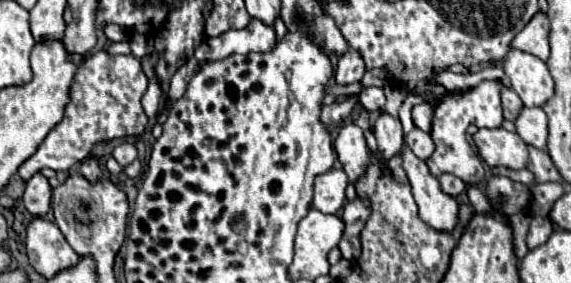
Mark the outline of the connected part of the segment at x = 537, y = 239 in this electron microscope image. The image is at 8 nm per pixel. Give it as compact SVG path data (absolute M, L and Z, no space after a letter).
M532 217L530 221L530 231L528 231L528 237L526 237L526 243L530 249L546 243L546 239L550 237L550 233L554 231L552 227L552 221L548 217Z

